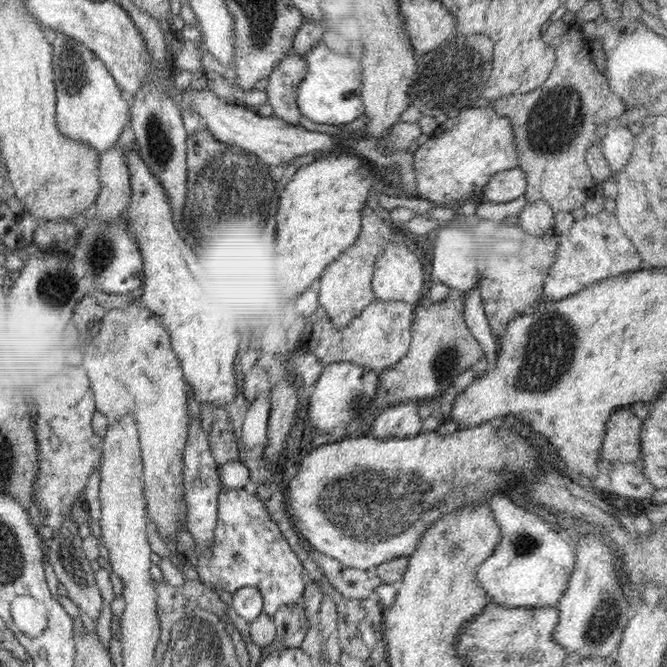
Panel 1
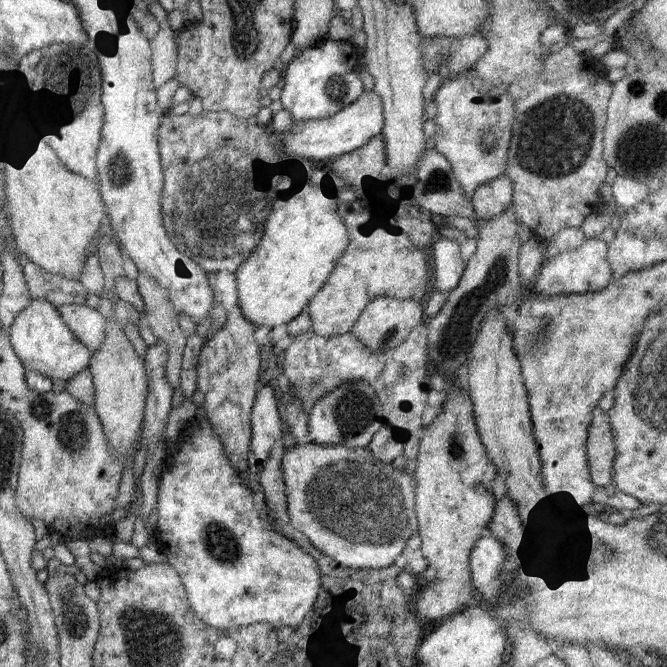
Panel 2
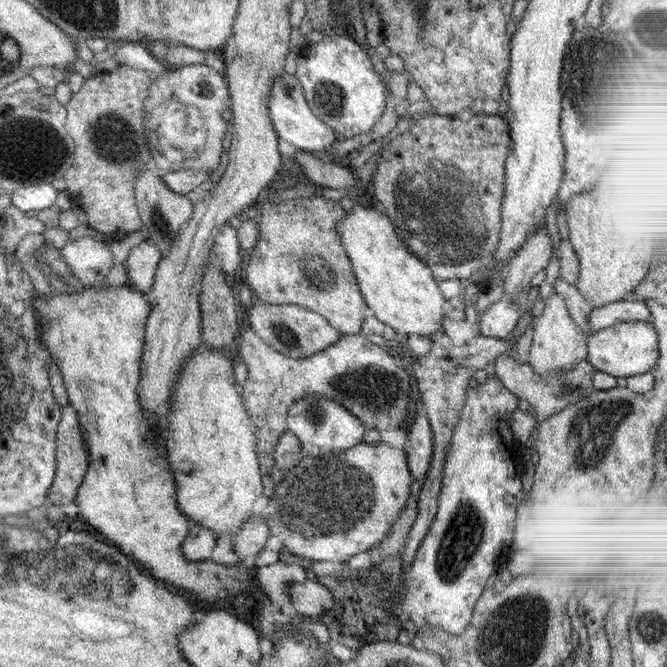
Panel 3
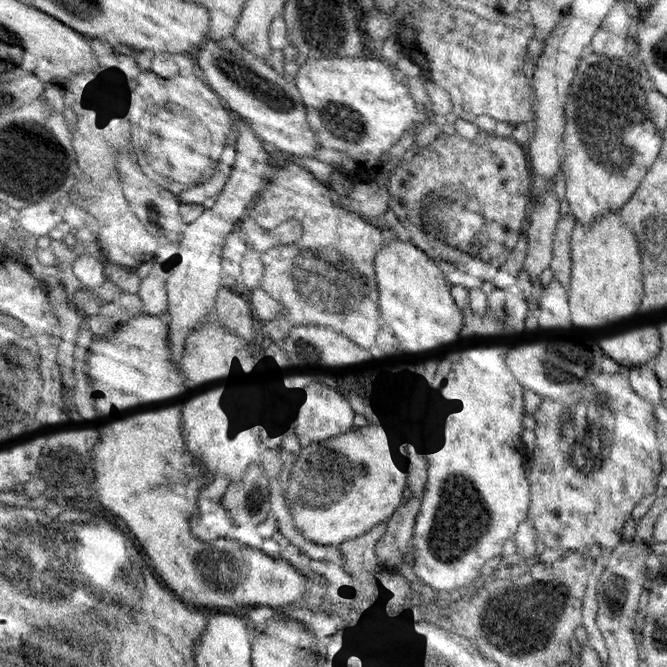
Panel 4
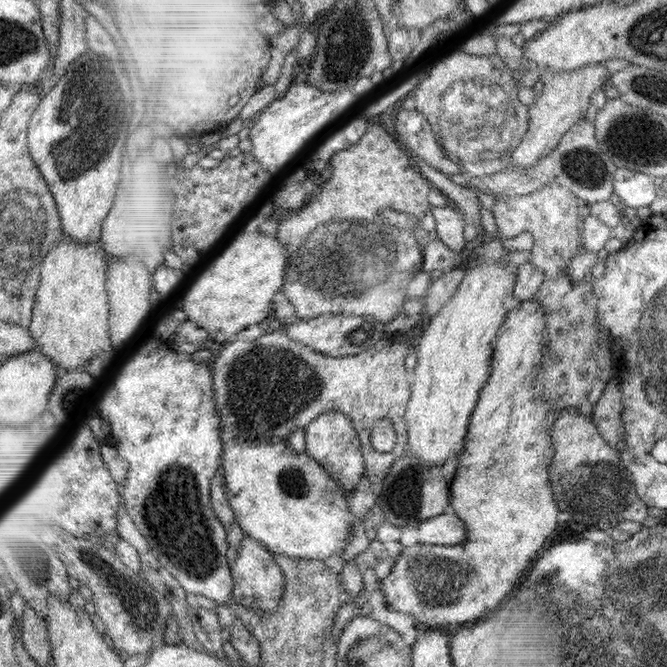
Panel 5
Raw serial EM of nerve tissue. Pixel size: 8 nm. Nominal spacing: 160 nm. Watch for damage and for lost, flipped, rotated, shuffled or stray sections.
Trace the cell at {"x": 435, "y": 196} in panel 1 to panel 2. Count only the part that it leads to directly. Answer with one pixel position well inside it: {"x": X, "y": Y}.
{"x": 473, "y": 129}

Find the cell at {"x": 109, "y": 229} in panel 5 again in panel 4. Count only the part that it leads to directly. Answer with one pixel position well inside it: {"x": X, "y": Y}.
{"x": 560, "y": 260}

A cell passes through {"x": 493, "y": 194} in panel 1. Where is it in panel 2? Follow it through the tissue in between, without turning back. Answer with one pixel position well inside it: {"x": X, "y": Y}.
{"x": 493, "y": 199}

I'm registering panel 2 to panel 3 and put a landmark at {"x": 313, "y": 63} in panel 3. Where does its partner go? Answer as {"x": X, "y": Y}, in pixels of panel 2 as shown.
{"x": 344, "y": 60}

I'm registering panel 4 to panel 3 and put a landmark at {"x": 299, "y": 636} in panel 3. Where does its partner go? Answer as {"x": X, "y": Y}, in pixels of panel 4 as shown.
{"x": 284, "y": 630}

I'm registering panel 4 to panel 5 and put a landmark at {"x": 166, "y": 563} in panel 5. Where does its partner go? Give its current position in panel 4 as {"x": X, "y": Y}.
{"x": 484, "y": 563}

